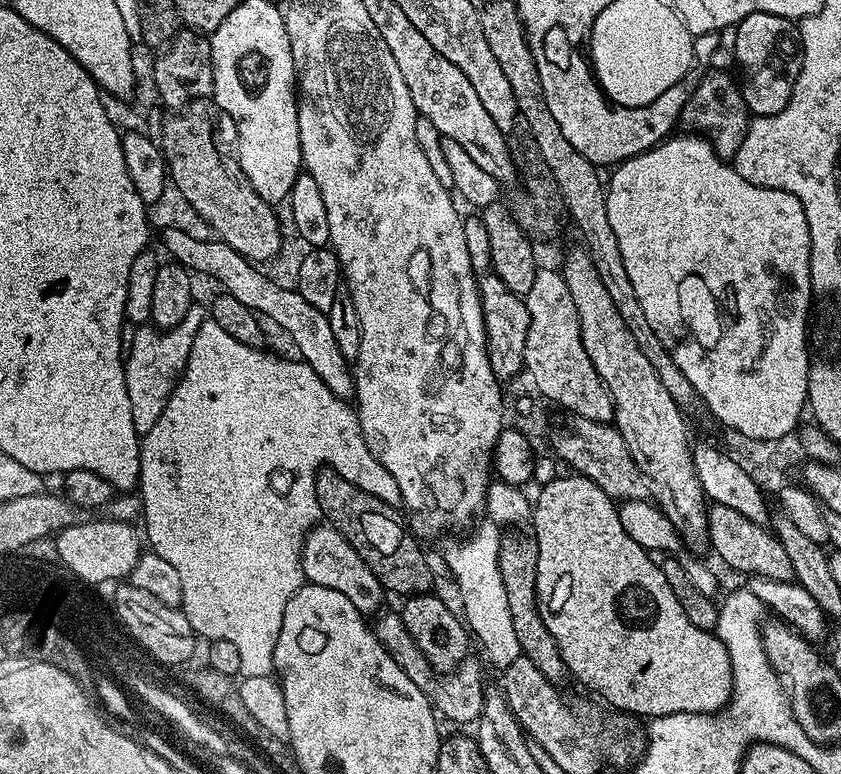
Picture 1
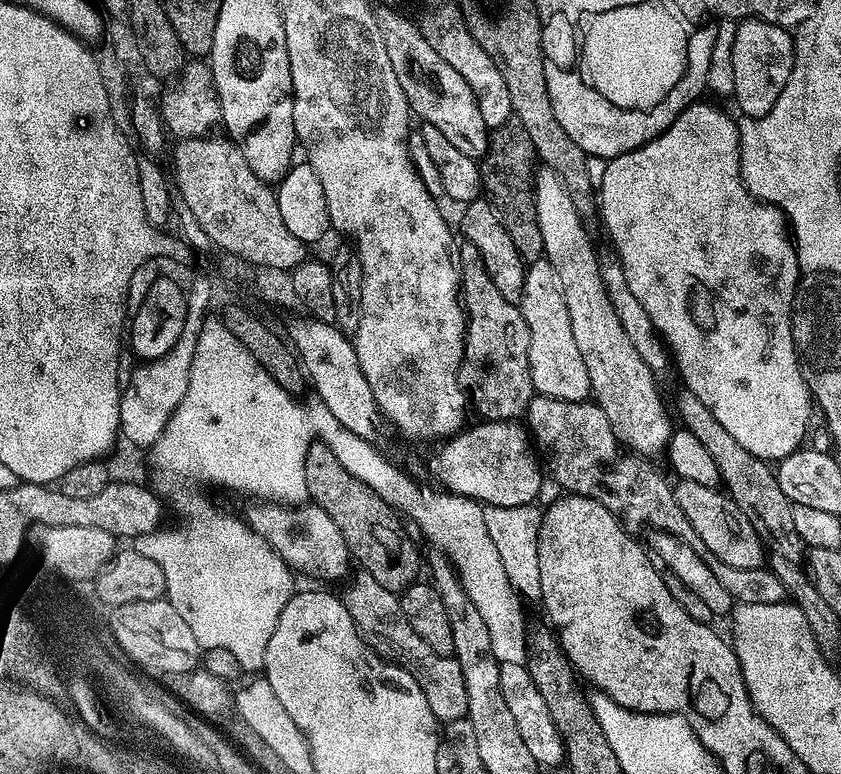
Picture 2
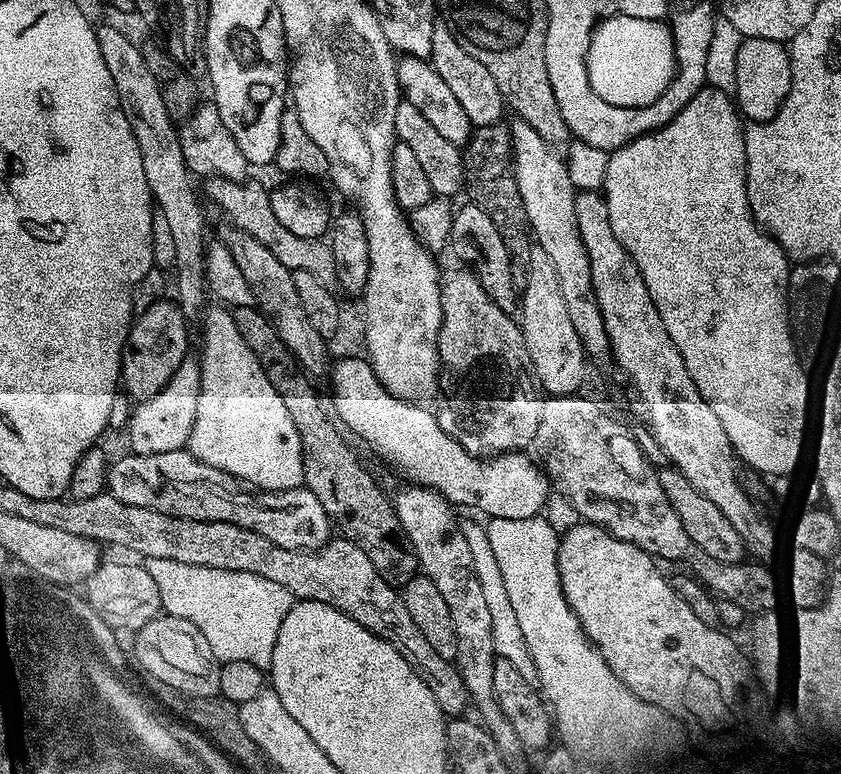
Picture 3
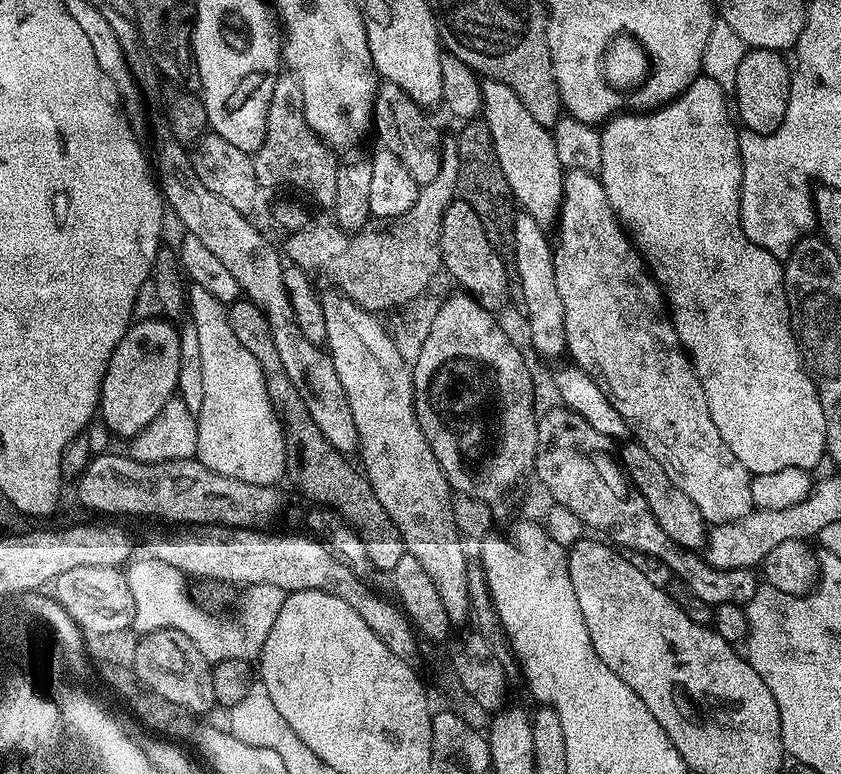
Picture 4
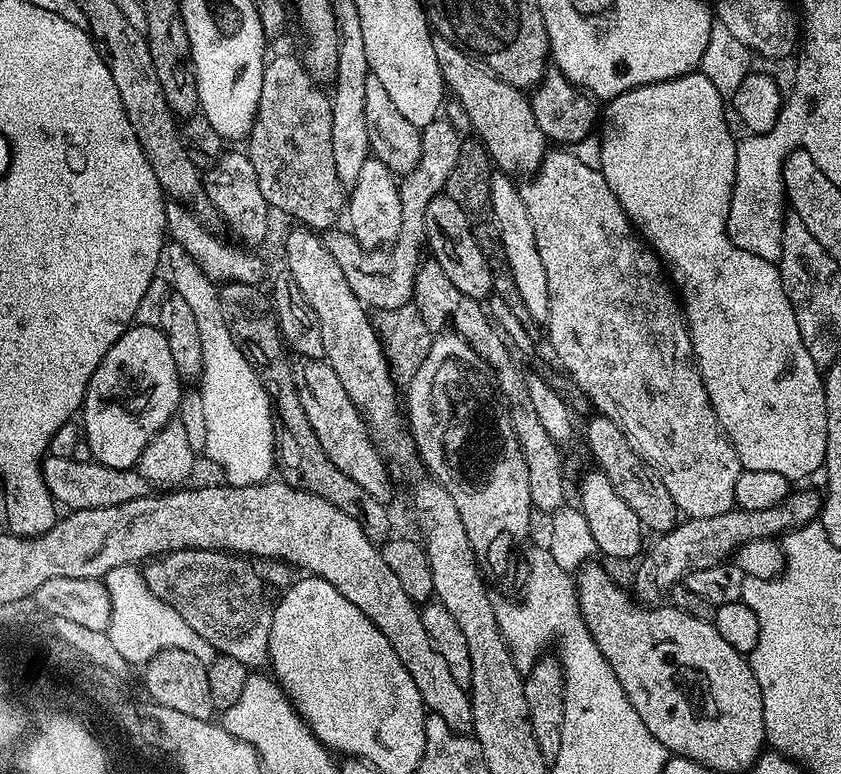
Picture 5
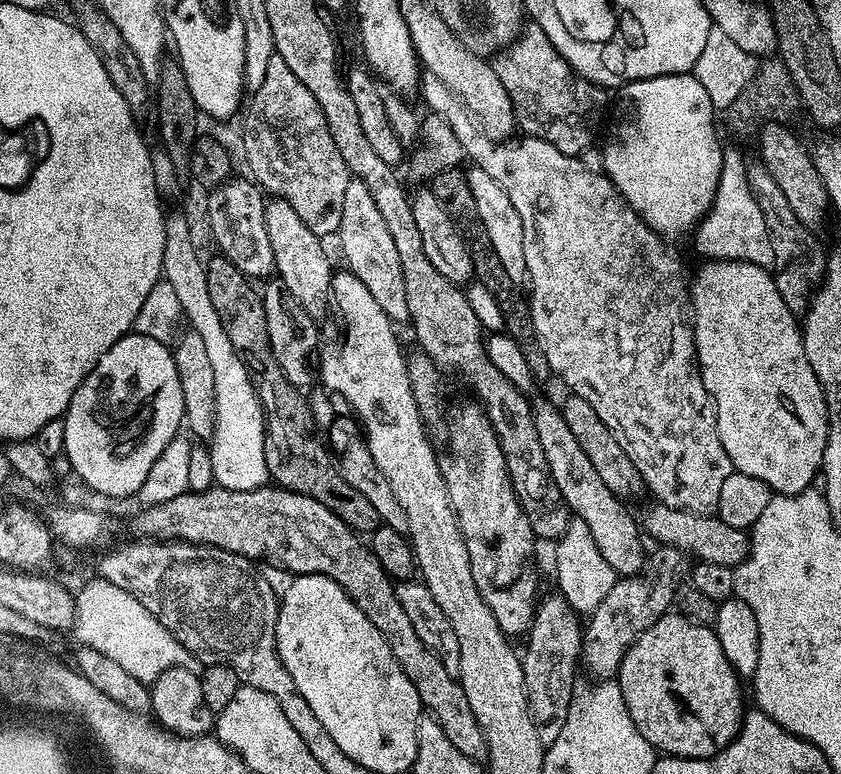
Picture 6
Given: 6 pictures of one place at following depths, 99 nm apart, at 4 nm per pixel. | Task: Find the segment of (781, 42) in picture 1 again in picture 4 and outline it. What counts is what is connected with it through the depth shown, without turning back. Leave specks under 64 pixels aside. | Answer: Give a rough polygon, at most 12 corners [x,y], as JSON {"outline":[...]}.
{"outline":[[765,48],[744,53],[734,112],[749,132],[782,126],[792,68]]}

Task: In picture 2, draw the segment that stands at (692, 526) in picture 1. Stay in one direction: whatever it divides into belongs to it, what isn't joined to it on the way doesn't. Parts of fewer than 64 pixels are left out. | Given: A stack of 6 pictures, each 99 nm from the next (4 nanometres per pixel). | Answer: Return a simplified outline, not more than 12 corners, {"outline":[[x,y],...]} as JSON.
{"outline":[[534,176],[543,259],[558,270],[591,399],[656,458],[674,424],[626,338],[585,217]]}

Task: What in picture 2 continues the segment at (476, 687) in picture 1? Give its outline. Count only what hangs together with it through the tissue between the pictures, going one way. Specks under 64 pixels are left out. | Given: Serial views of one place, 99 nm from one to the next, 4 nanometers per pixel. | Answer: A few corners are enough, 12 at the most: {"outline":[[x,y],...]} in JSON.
{"outline":[[360,570],[342,599],[361,638],[412,675],[436,721],[465,719],[456,657],[414,634]]}

